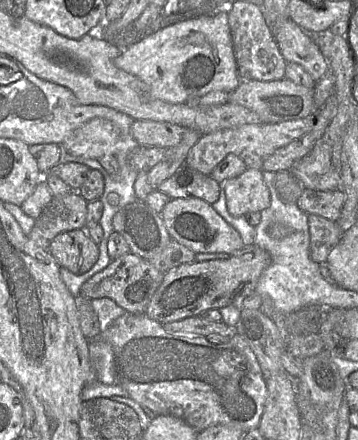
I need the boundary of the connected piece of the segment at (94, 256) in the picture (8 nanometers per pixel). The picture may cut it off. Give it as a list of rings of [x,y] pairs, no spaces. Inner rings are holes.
[[[85,229],[58,234],[48,250],[60,268],[66,268],[76,275],[88,272],[99,258],[98,245]]]

